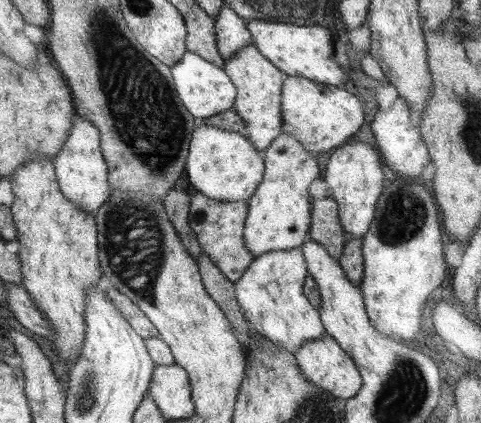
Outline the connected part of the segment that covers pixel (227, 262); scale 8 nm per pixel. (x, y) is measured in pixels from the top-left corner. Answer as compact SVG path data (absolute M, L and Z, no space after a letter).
M197 192L192 195L189 208L188 225L194 230L202 253L210 257L210 260L230 282L238 282L255 261L255 256L247 249L243 234L248 202L220 202Z

